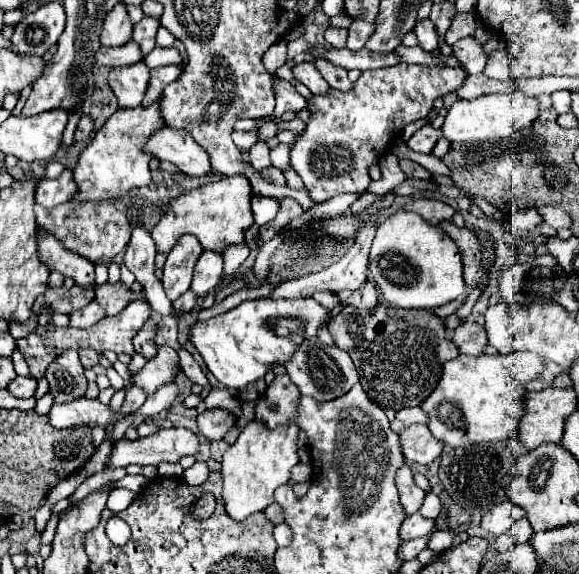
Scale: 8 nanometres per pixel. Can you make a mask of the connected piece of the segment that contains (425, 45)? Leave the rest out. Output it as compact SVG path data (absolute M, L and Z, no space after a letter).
M423 20L415 26L415 34L417 34L417 40L419 40L419 46L427 52L433 52L437 48L437 40L439 40L439 34L437 34L437 28L431 20Z

